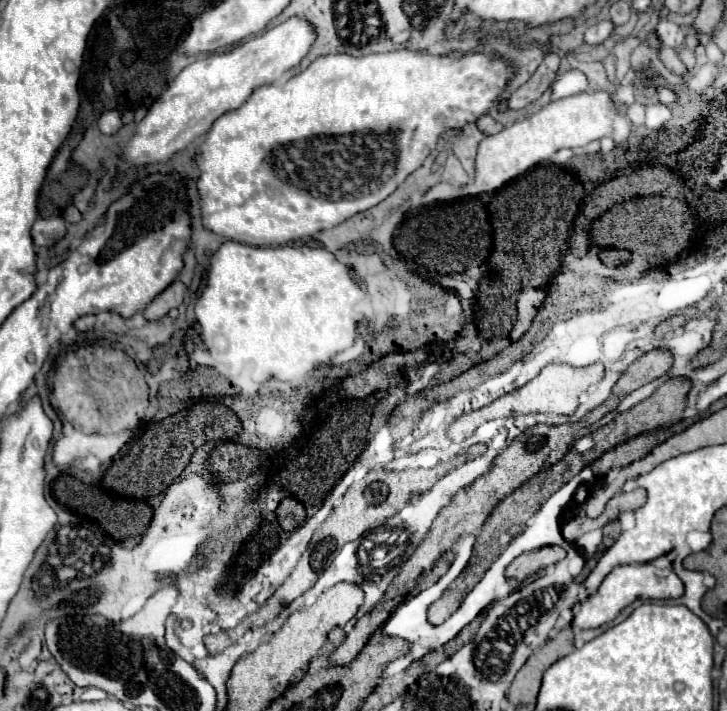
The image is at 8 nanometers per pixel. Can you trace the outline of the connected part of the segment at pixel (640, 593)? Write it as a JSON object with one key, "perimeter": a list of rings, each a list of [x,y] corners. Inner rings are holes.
{"perimeter":[[[651,562],[615,566],[605,576],[599,590],[579,606],[579,612],[575,612],[575,618],[573,618],[573,626],[575,628],[597,628],[601,624],[611,622],[625,606],[629,606],[637,598],[669,600],[669,598],[679,598],[681,594],[683,594],[683,582],[671,568],[657,568]]]}

